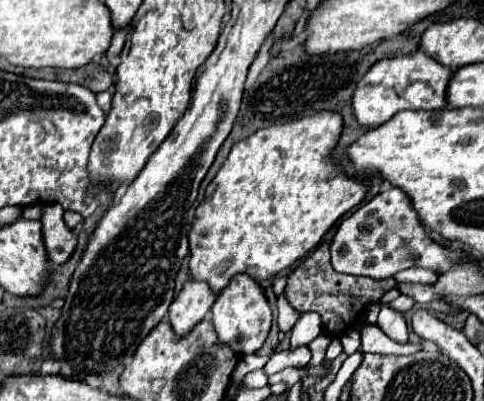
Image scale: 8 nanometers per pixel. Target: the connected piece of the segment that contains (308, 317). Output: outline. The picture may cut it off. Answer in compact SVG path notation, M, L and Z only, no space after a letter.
M317 312L303 314L297 320L297 324L293 326L293 330L291 330L291 348L299 348L299 346L309 344L321 332L323 332L323 328L321 328L321 316L317 316Z

